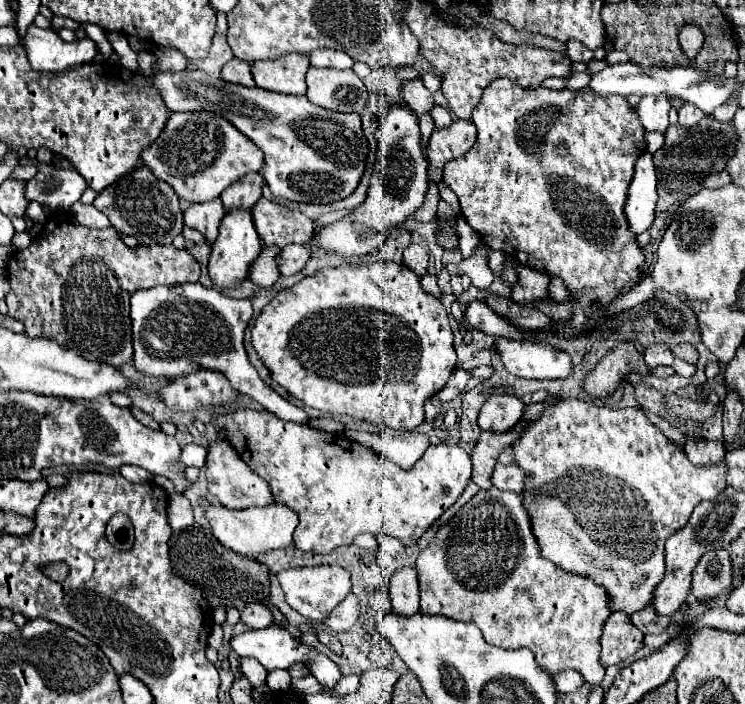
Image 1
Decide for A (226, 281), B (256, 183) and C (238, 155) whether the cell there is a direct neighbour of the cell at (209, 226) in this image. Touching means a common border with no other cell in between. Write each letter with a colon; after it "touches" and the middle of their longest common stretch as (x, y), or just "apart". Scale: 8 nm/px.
A: touches (218, 228)
B: touches (222, 204)
C: touches (205, 201)

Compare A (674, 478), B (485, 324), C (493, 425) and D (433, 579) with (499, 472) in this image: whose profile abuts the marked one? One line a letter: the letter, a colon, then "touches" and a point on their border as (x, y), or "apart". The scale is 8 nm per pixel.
A: touches (524, 475)
B: apart
C: apart
D: touches (506, 490)

